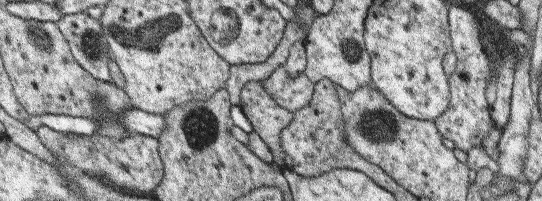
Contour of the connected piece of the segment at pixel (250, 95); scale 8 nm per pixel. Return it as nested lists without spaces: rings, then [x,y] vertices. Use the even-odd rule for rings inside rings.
[[[250,81],[241,88],[240,108],[273,154],[273,164],[284,166],[280,132],[290,124],[292,112],[278,106],[264,82]]]

